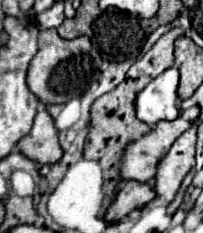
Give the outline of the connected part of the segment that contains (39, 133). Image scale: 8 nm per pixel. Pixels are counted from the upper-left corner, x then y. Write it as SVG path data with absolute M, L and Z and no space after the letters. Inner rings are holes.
M42 108L36 114L34 126L30 134L26 134L18 142L18 150L30 160L36 160L40 164L56 164L62 158L64 152L60 148L58 130L54 126L54 118L48 114L46 108Z

